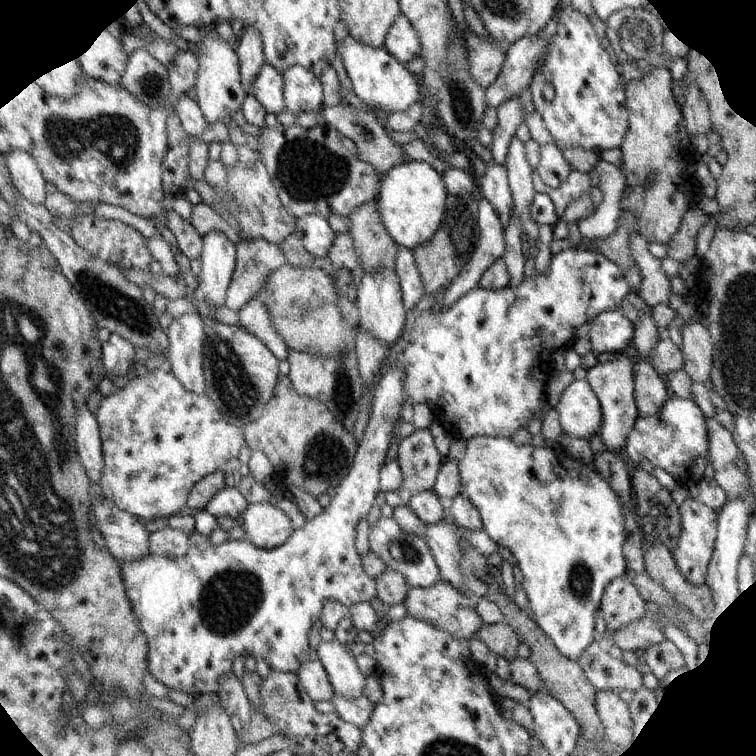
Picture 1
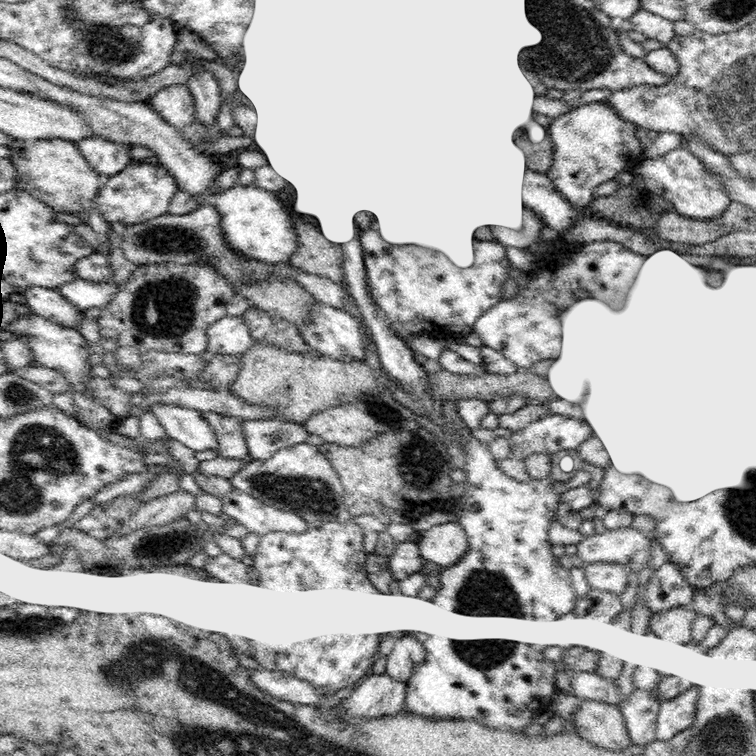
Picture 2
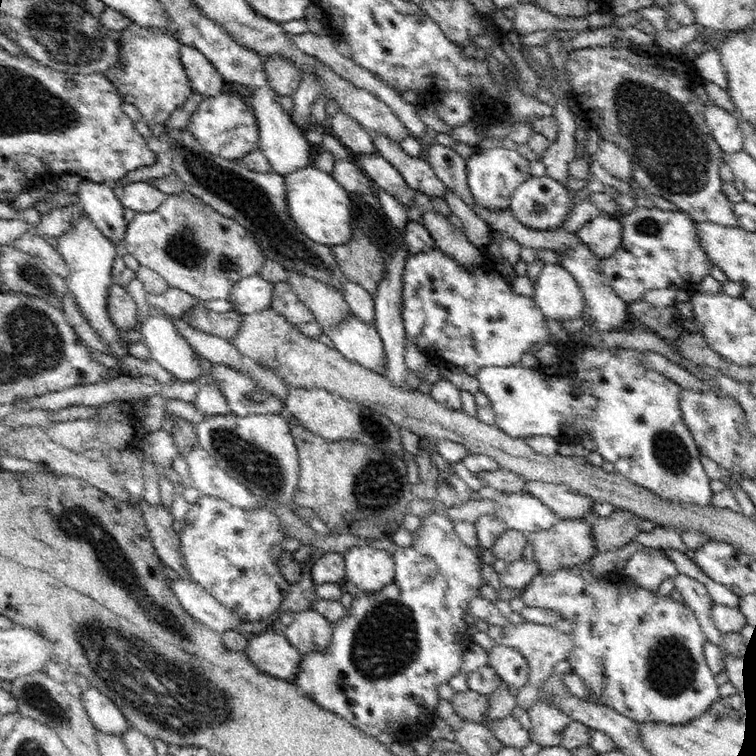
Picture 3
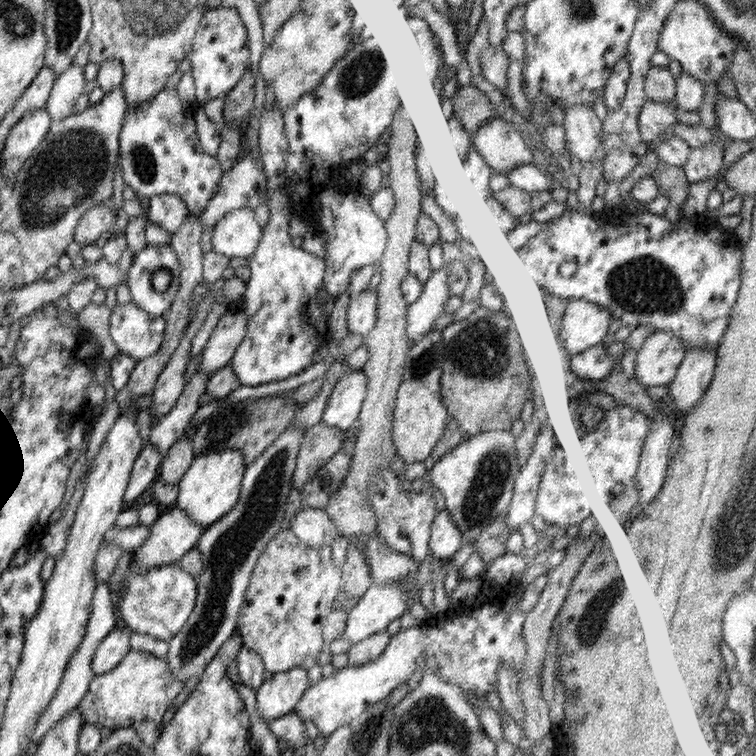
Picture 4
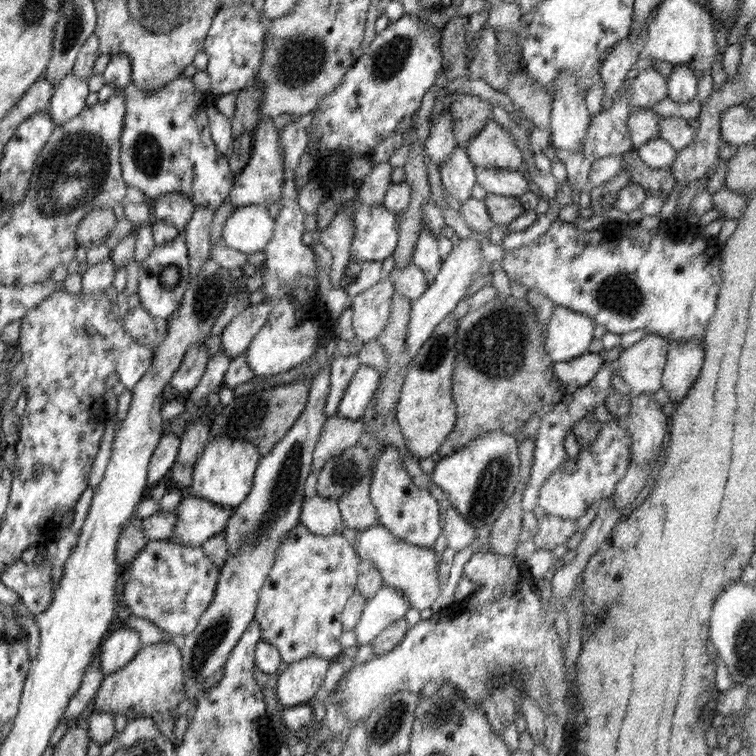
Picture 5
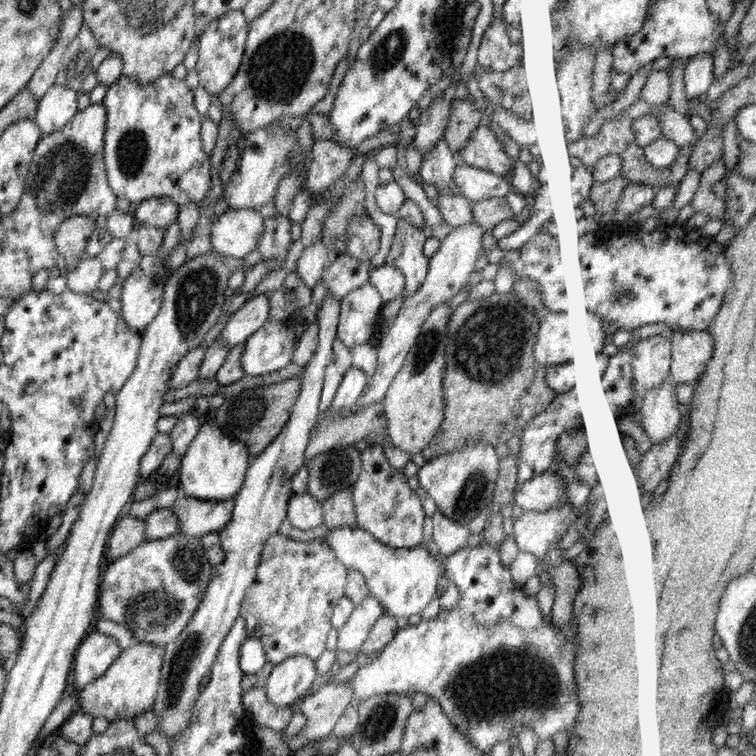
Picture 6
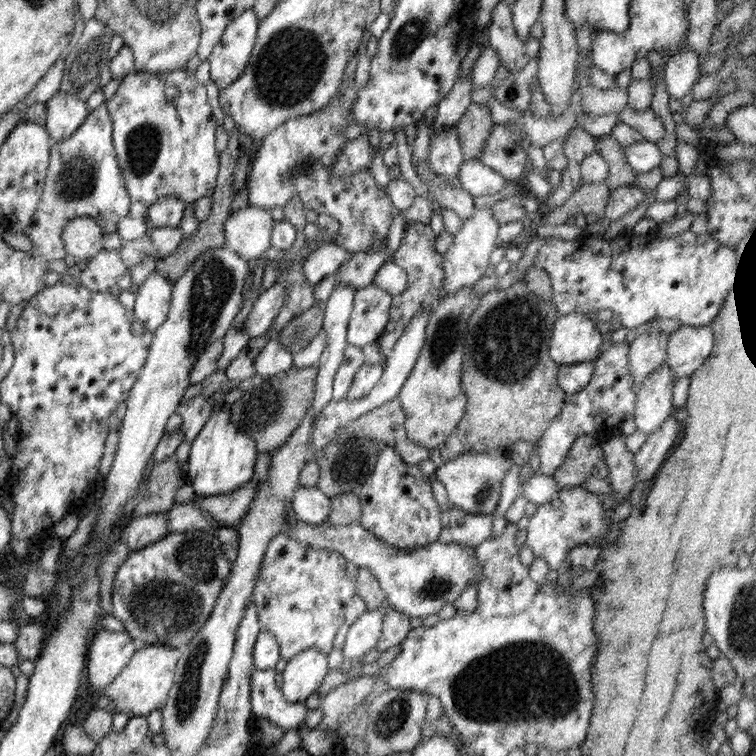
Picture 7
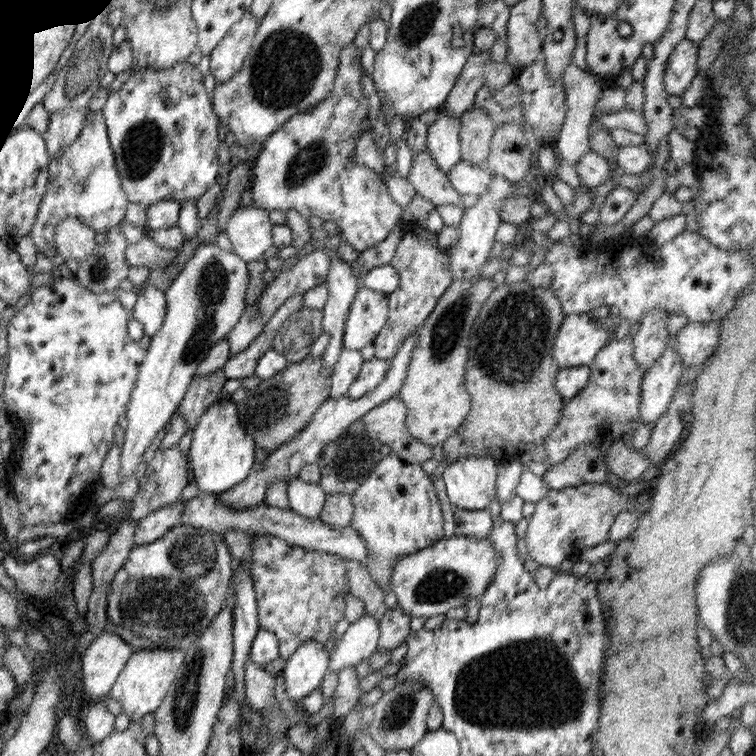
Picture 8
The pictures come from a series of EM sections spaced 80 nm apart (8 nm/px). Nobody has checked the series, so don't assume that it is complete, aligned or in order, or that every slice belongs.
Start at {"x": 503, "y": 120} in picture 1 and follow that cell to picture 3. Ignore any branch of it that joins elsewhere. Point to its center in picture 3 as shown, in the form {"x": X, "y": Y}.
{"x": 358, "y": 141}

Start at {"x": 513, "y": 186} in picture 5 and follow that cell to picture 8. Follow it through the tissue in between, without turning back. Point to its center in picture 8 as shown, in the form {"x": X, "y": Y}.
{"x": 468, "y": 179}

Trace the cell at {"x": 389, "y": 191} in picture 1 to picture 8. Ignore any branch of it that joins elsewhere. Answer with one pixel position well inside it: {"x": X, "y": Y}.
{"x": 222, "y": 456}

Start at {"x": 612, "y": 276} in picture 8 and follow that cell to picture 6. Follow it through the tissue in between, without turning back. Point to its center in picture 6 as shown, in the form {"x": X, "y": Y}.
{"x": 634, "y": 279}

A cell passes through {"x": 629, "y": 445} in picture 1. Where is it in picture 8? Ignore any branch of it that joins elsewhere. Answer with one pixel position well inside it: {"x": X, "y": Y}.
{"x": 163, "y": 128}

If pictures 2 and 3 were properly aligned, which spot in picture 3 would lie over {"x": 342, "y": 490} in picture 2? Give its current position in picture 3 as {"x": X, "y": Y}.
{"x": 296, "y": 476}

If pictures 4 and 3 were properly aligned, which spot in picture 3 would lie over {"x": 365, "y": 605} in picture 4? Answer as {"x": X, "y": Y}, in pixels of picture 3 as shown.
{"x": 168, "y": 318}

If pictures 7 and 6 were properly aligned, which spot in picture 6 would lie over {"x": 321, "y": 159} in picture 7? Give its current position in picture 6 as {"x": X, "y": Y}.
{"x": 309, "y": 161}

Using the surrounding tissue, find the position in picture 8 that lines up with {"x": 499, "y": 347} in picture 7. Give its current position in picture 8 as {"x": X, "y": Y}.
{"x": 499, "y": 347}

